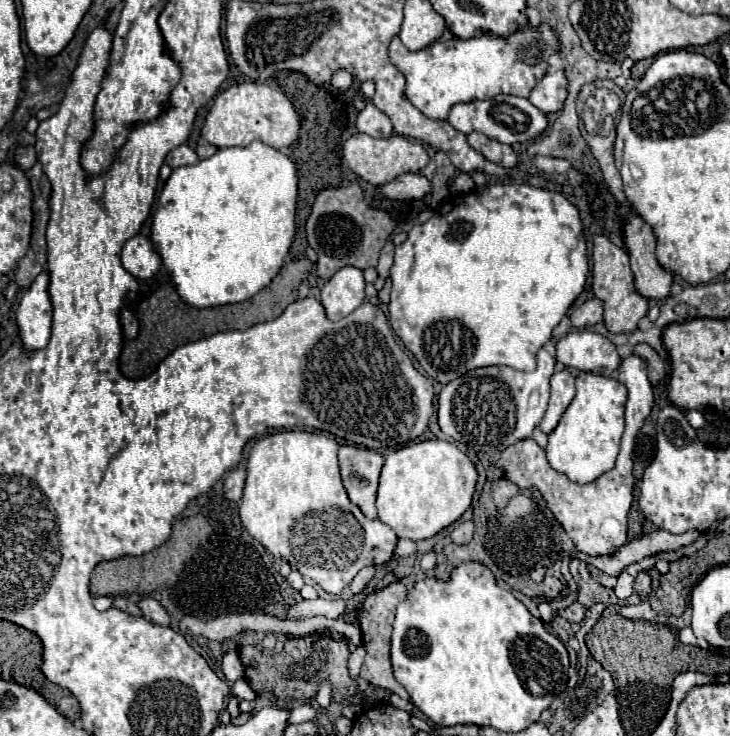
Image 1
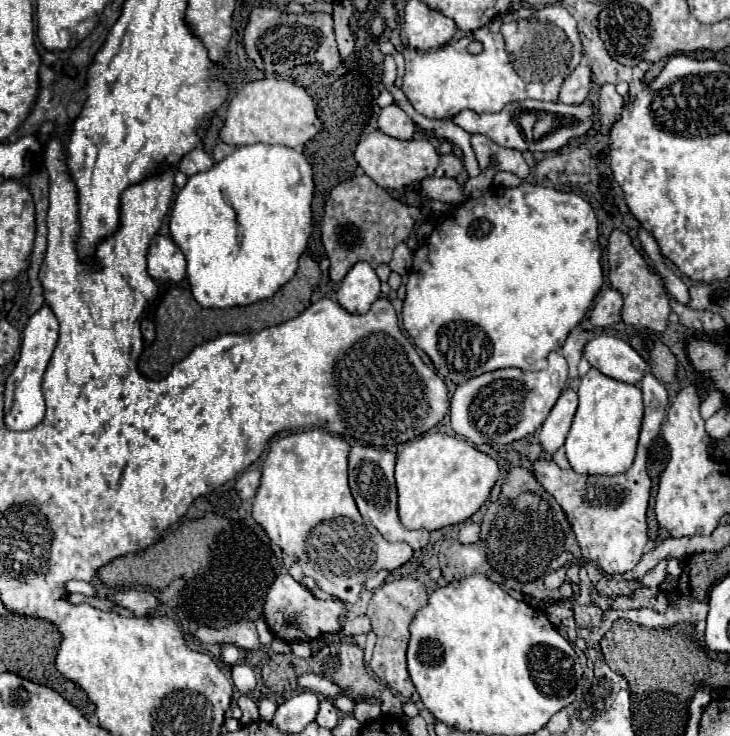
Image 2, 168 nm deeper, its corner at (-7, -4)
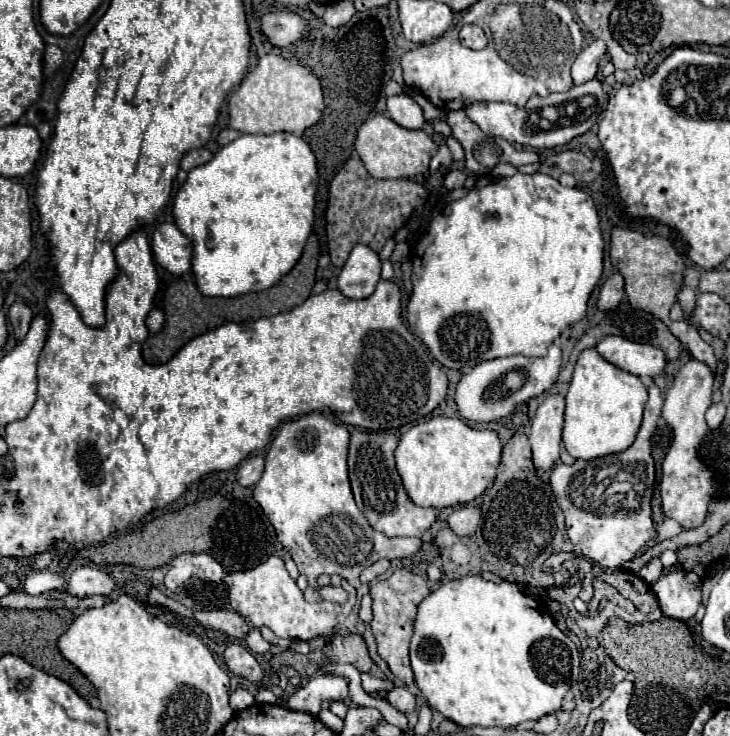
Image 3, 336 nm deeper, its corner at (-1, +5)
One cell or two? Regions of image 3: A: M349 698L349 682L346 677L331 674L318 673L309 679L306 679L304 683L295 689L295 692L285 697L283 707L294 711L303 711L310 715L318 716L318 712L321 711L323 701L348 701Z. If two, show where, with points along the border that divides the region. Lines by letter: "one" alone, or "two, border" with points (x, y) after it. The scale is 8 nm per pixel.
A: one

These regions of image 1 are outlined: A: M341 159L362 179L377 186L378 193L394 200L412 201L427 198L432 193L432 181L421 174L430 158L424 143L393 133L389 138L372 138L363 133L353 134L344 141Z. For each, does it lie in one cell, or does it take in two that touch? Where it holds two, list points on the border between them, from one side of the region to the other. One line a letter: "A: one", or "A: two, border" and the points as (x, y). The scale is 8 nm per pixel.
A: two, border (420, 173), (413, 171), (401, 173), (378, 187)

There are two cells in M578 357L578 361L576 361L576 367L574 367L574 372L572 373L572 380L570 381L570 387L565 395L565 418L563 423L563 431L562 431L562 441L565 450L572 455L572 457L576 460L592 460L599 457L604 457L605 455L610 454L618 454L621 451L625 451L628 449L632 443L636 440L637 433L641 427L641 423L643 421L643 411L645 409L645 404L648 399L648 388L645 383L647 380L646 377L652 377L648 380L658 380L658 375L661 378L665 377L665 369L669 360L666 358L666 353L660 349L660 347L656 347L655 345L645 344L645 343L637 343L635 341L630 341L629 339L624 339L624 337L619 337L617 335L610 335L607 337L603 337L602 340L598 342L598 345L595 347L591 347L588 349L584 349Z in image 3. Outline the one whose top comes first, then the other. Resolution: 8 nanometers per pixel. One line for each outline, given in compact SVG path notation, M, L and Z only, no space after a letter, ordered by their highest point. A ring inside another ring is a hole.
M617 335L603 337L596 345L596 350L622 371L633 373L643 381L647 380L646 377L652 377L648 380L658 380L654 378L658 375L664 378L669 363L666 353L660 347L637 343Z
M595 347L584 349L576 361L570 387L565 395L565 418L562 441L565 450L576 460L592 460L605 455L618 454L628 449L636 440L643 421L643 411L648 399L648 388L641 377L622 371L604 359Z

